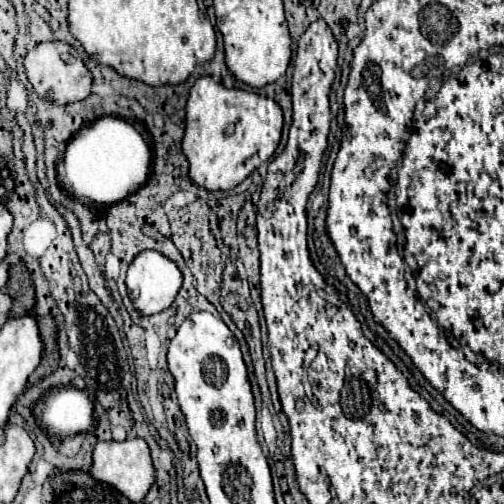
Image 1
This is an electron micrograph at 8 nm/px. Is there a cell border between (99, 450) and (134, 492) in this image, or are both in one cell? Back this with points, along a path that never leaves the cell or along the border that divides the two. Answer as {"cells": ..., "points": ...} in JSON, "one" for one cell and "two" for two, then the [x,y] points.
{"cells":"one","points":[[124,468]]}

